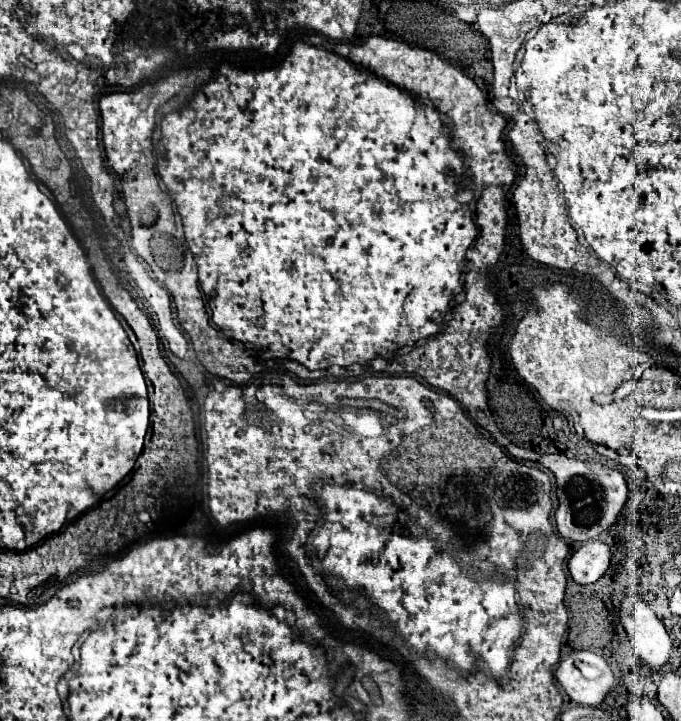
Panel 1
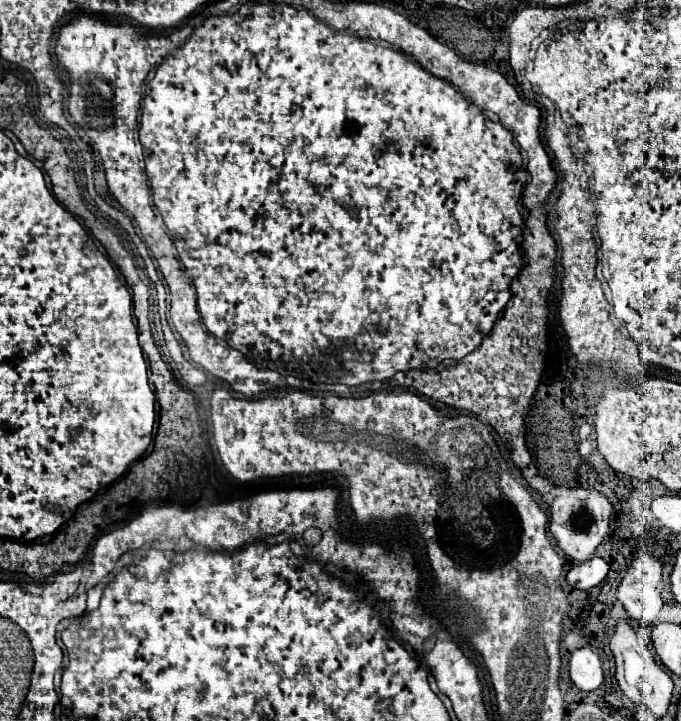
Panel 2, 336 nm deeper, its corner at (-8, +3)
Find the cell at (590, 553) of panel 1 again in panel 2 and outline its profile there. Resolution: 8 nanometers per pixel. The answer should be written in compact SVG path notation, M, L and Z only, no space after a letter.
M592 557L584 563L578 563L574 565L568 575L566 575L566 581L572 589L592 589L596 587L598 583L602 583L606 579L606 573L608 573L608 563L600 557Z

